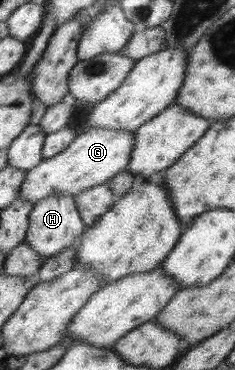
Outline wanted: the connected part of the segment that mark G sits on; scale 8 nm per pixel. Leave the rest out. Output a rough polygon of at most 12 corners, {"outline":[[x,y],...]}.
{"outline":[[90,127],[27,170],[22,200],[75,197],[127,169],[134,132]]}

